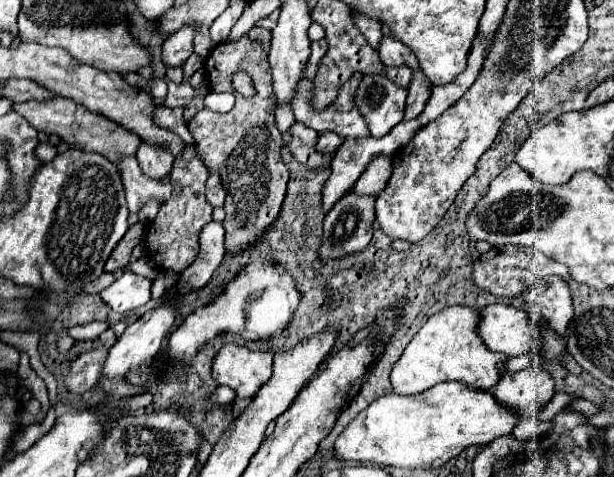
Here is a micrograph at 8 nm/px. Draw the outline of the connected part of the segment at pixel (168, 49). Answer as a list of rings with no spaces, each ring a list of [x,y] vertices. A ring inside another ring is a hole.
[[[188,23],[184,27],[180,27],[176,33],[172,33],[164,45],[162,45],[162,61],[164,65],[184,65],[184,61],[192,55],[192,43],[194,43],[194,35],[196,35],[198,27]]]

